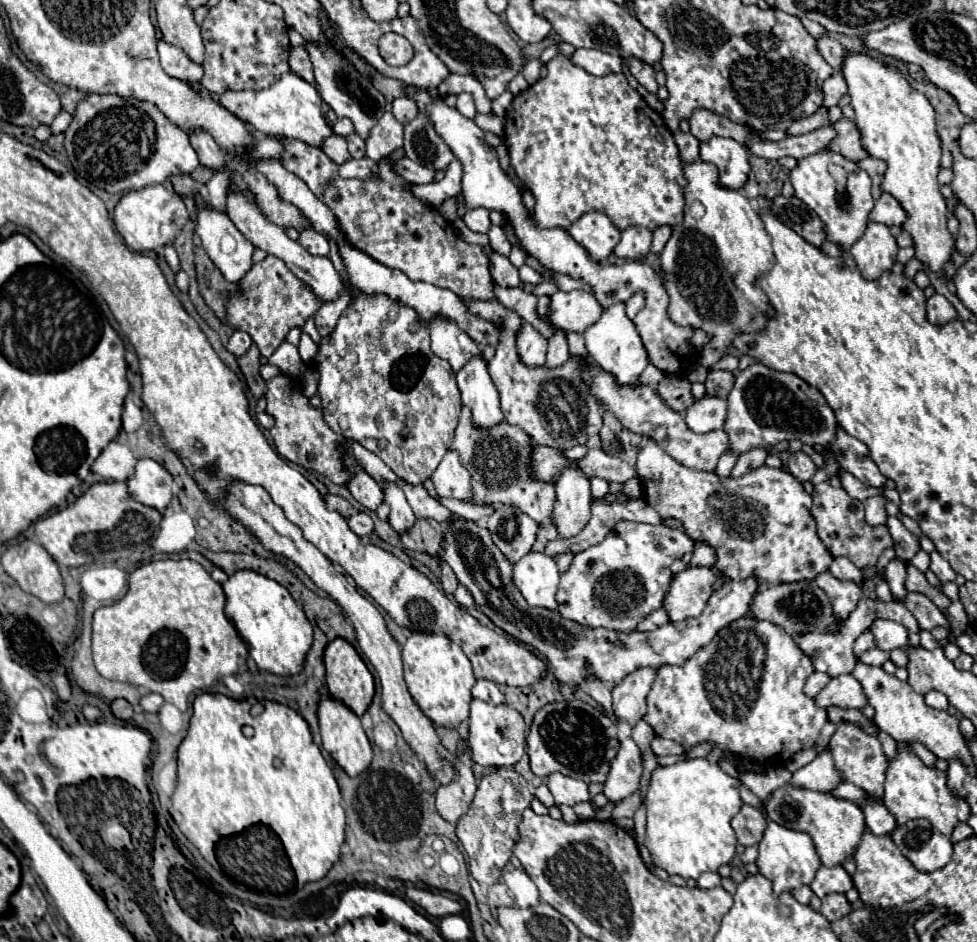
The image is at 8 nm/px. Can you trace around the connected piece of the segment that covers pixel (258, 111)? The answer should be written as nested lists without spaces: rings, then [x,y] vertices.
[[[292,71],[284,73],[274,85],[262,91],[226,91],[218,97],[218,101],[242,121],[252,125],[254,129],[272,135],[272,137],[288,137],[300,139],[308,145],[322,147],[324,139],[334,135],[332,125],[322,117],[322,97],[318,95],[312,83],[306,83],[302,77],[294,75]]]

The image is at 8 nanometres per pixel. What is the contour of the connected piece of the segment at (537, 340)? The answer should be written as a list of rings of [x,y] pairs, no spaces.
[[[524,323],[522,333],[516,339],[516,351],[518,351],[520,361],[524,365],[530,365],[530,367],[544,365],[544,361],[546,361],[546,347],[548,347],[546,339],[530,323]]]

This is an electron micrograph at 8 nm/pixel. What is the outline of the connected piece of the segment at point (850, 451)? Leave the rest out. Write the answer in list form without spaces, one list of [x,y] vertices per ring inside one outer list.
[[[842,427],[838,429],[836,441],[830,447],[844,471],[852,473],[856,479],[860,479],[866,485],[872,485],[872,487],[884,485],[886,477],[878,471],[876,463],[870,459],[868,447],[862,441],[848,435]]]

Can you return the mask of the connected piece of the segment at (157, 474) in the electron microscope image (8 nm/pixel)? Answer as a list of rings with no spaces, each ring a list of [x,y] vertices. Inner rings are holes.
[[[138,459],[136,473],[128,479],[128,491],[134,501],[162,513],[172,499],[172,475],[152,459]]]

